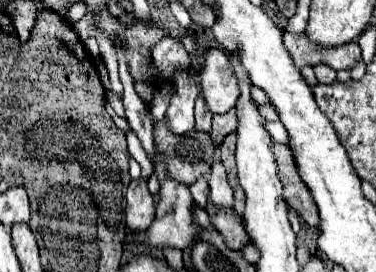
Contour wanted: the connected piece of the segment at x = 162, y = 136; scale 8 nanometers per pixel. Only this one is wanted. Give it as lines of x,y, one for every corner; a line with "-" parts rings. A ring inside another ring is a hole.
163,119
153,125
153,155
165,157
167,175
185,185
207,177
217,157
217,147
211,143
209,133
189,131
183,137
175,137
165,127

